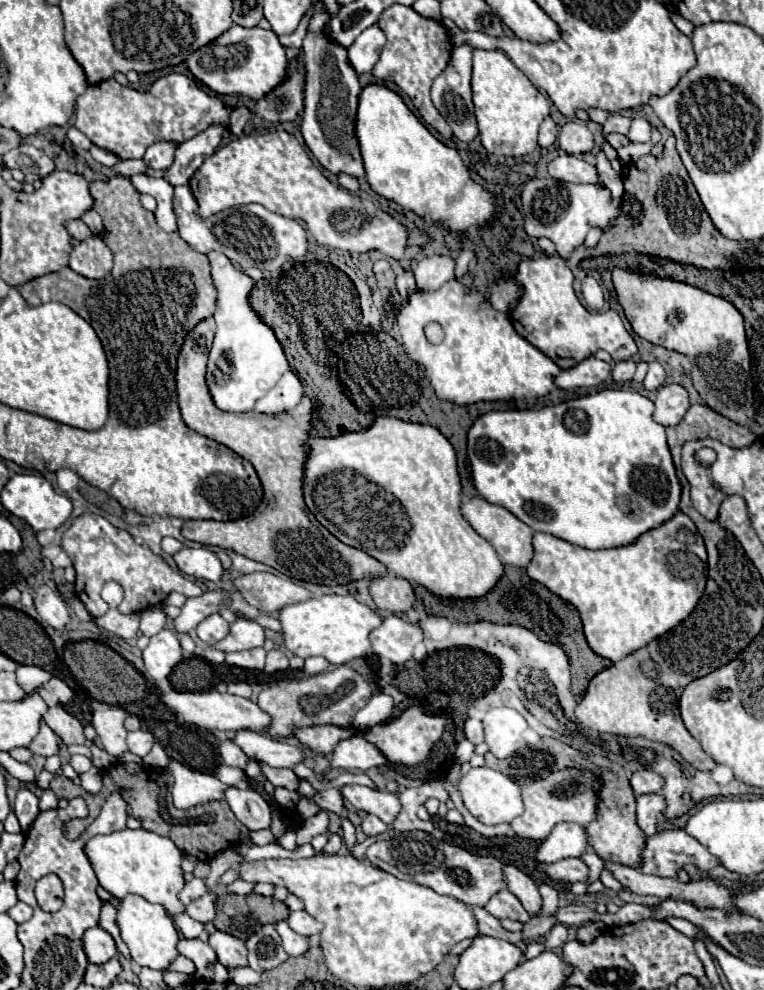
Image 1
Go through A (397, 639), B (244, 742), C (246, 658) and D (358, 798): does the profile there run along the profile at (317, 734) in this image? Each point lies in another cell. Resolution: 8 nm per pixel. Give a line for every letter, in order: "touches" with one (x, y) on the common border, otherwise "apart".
A: apart
B: touches (301, 745)
C: apart
D: apart

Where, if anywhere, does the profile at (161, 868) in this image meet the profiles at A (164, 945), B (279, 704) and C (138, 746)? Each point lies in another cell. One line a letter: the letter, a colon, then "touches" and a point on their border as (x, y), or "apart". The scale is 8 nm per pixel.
A: touches (149, 901)
B: apart
C: apart

